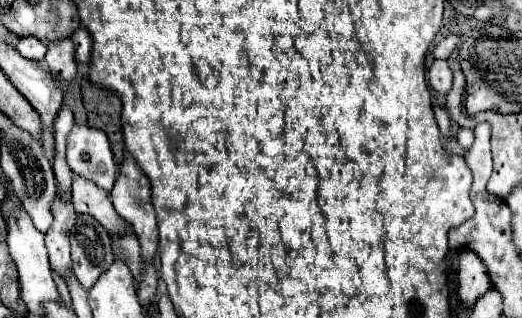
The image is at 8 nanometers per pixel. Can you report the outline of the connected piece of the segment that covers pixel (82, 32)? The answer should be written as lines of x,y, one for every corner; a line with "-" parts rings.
79,27
71,35
71,41
75,45
75,61
77,63
89,63
89,59
91,59
91,35
87,33
87,29

